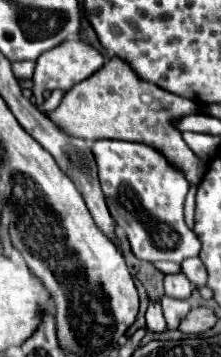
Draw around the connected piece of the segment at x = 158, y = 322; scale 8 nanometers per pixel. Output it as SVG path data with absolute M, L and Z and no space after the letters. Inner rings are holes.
M150 301L146 309L146 325L150 331L166 331L166 321L162 317L162 309L158 301Z

